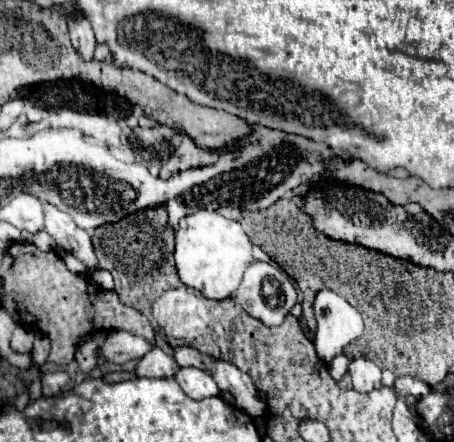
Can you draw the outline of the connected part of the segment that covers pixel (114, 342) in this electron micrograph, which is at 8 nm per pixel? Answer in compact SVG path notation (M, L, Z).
M112 330L104 344L98 348L98 354L114 364L124 364L130 360L142 358L152 346L144 342L144 338L136 338L134 334L124 334L124 330Z

